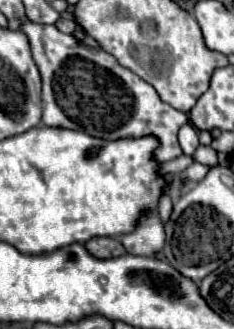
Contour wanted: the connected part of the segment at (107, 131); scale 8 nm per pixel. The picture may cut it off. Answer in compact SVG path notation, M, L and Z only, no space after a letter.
M26 21L22 31L30 39L32 57L42 75L42 123L46 127L84 131L100 139L136 139L142 135L154 135L160 141L154 151L156 161L170 161L182 155L178 145L178 129L188 123L190 117L188 113L176 111L162 103L150 83L138 79L138 75L122 67L110 53L86 47L74 35L62 33L56 25Z

